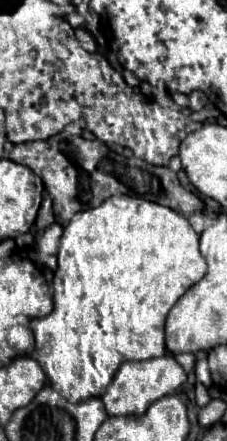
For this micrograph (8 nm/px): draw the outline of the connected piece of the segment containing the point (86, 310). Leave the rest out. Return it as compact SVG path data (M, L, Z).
M113 195L111 199L103 201L99 207L87 209L87 211L79 211L73 215L73 219L67 223L67 227L63 229L63 237L59 243L59 269L55 273L53 279L53 311L43 317L43 319L33 319L29 323L33 335L35 335L35 359L39 361L39 365L43 367L43 371L47 373L51 387L57 389L67 401L71 403L81 403L85 399L91 397L101 397L107 387L111 385L117 369L121 367L121 363L125 361L145 361L145 359L153 359L153 357L161 357L165 355L165 319L171 311L171 307L175 305L175 301L191 287L195 285L207 271L205 259L199 253L199 237L197 233L191 229L189 221L185 215L179 215L179 211L171 211L165 205L159 205L155 201L147 201L147 199L139 199L139 197L129 197L129 195Z

